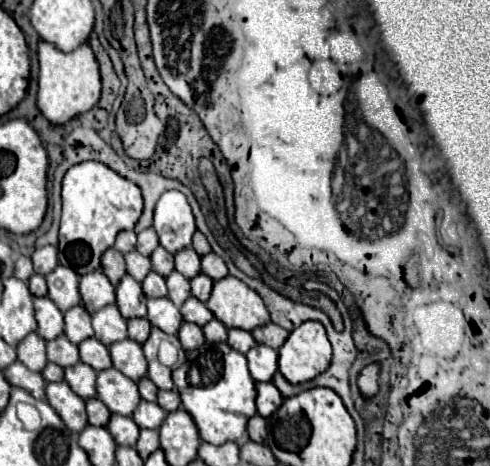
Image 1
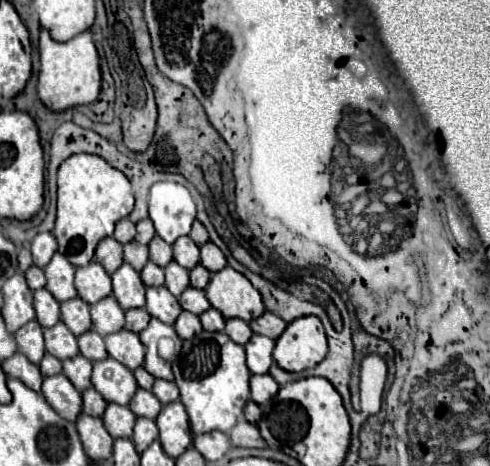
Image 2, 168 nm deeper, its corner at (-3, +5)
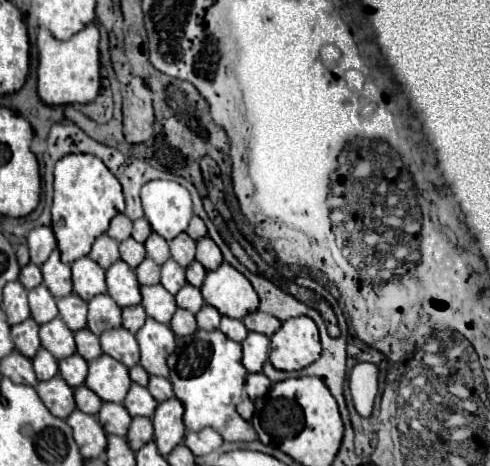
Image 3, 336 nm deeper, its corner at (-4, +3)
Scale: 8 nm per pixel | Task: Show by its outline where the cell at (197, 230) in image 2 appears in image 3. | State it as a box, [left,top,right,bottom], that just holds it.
[186,216,206,240]

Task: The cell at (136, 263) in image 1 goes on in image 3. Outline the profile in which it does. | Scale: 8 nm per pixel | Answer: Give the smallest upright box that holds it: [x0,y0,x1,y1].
[120,238,146,268]

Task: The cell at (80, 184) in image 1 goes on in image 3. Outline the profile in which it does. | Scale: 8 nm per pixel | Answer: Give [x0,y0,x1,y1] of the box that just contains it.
[52,154,124,264]

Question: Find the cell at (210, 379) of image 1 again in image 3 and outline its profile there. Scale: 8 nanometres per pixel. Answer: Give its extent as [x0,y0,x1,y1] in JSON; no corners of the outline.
[168,330,248,432]

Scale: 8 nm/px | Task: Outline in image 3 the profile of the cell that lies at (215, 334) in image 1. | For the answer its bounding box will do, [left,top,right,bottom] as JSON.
[196,304,222,330]

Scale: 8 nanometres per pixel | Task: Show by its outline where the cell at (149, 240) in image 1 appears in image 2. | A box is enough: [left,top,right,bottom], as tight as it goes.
[135,220,155,244]

